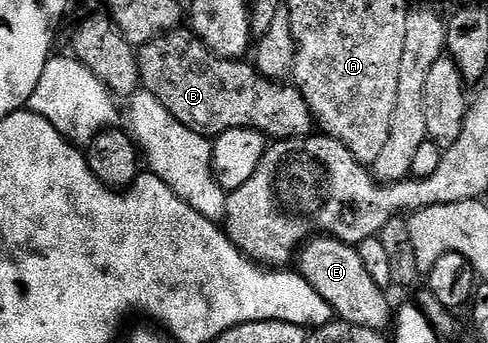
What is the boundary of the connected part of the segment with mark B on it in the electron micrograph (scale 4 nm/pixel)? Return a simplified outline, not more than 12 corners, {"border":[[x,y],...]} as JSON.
{"border":[[190,28],[138,47],[142,89],[202,135],[312,133],[294,85]]}

